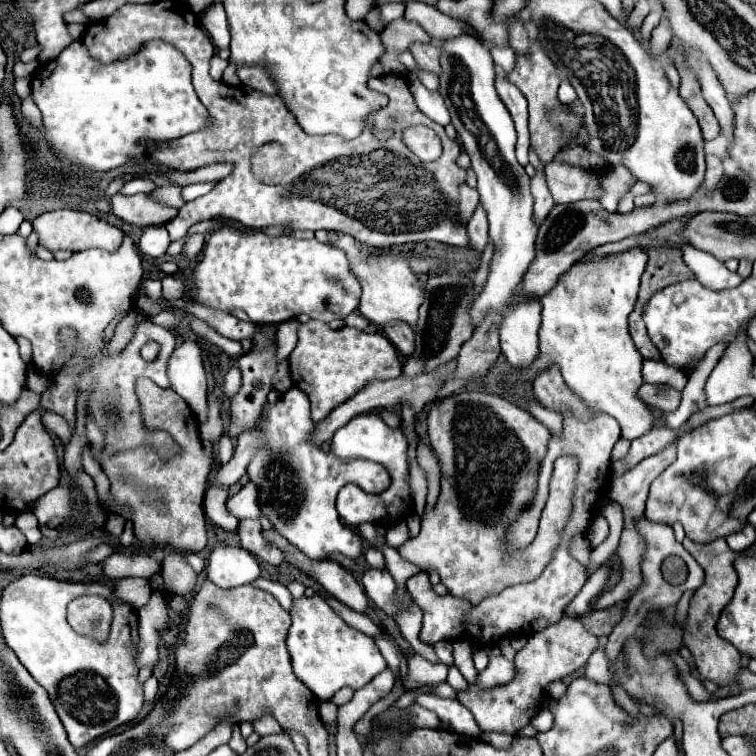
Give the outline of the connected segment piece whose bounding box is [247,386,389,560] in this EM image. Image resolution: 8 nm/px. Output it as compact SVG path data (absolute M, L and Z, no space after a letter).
M295 386L287 390L285 396L281 396L281 400L275 406L267 404L261 420L255 424L255 430L263 430L265 442L261 450L255 454L255 458L251 460L247 474L261 492L261 512L271 520L273 528L281 536L285 536L291 544L295 544L303 554L307 554L311 560L327 560L333 554L341 554L349 560L357 560L363 554L363 540L351 526L341 522L335 510L337 492L349 482L359 484L361 488L369 488L373 492L383 492L389 486L389 474L385 472L385 468L381 468L381 464L373 464L369 460L343 462L343 460L337 460L331 452L321 450L317 444L311 442L313 426L315 422L311 420L311 414L309 414L309 400Z

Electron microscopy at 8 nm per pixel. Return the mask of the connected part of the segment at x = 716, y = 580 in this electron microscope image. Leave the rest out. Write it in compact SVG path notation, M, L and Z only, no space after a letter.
M689 538L683 540L685 550L701 564L701 568L705 570L705 582L703 586L695 592L691 606L689 606L689 616L687 616L687 628L685 628L685 644L691 650L695 664L697 664L697 672L701 676L701 680L711 680L717 686L729 686L733 690L733 694L739 694L741 688L735 680L735 676L741 672L741 654L737 648L733 648L727 640L723 640L715 626L717 620L723 612L723 608L729 604L729 600L733 598L733 592L737 588L737 572L735 572L735 560L741 556L741 552L733 552L725 538L717 538L713 542L707 544L699 544L693 542Z

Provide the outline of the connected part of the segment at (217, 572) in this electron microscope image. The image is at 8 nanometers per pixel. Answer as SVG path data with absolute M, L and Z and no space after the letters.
M219 546L209 556L207 576L219 588L227 590L227 588L251 584L259 578L259 574L261 574L261 566L257 558L243 548Z

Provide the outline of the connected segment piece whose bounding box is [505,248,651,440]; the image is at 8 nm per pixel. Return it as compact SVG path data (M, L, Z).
M641 248L573 264L557 286L541 298L543 320L537 358L527 368L515 368L513 374L507 374L505 384L533 382L539 372L555 364L567 386L577 392L593 412L609 412L617 418L623 438L635 440L647 434L651 430L651 414L637 396L637 388L643 384L643 356L633 346L627 328L627 316L633 312L645 264L647 256Z

